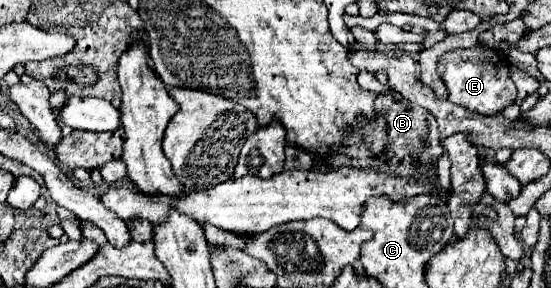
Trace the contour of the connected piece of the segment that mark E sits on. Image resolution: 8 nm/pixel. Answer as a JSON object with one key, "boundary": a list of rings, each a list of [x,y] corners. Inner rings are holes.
{"boundary":[[[485,46],[447,52],[441,56],[439,66],[437,66],[439,76],[443,78],[443,82],[449,90],[449,100],[457,106],[471,110],[471,112],[487,114],[487,116],[499,114],[517,96],[517,88],[511,82],[507,68],[509,68],[507,58],[495,54],[493,50],[489,52]]]}

